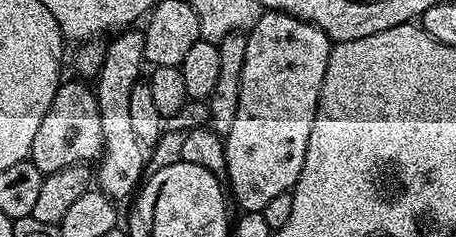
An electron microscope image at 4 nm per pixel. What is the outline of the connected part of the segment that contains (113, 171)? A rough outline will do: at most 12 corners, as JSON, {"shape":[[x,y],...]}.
{"shape":[[142,30],[106,44],[93,79],[103,134],[97,187],[122,201],[145,175],[129,93],[145,67]]}

